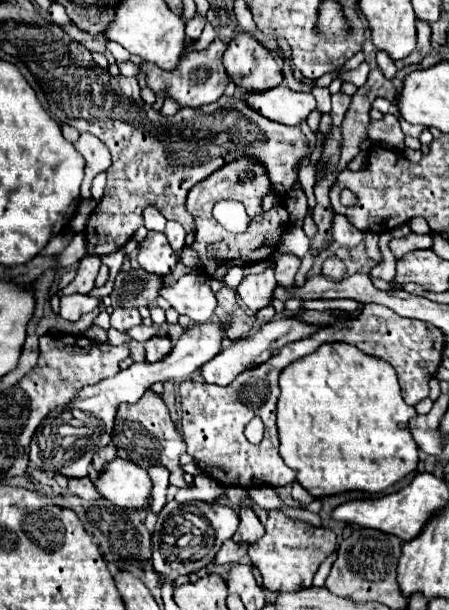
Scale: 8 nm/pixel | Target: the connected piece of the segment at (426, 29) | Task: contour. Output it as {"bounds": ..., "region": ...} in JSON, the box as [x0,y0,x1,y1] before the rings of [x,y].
{"bounds":[395,19,431,69],"region":[[[419,19],[419,21],[417,21],[417,49],[415,49],[407,59],[395,61],[397,69],[401,69],[401,67],[407,65],[407,63],[417,63],[417,61],[421,61],[421,59],[429,53],[429,37],[431,37],[431,27],[429,27],[429,23]]]}

